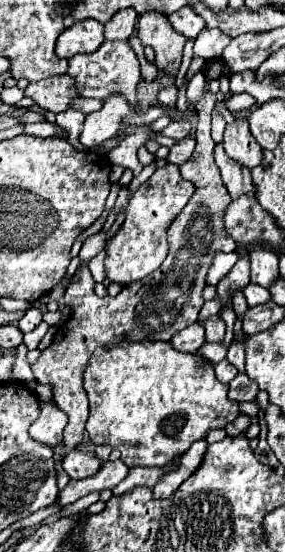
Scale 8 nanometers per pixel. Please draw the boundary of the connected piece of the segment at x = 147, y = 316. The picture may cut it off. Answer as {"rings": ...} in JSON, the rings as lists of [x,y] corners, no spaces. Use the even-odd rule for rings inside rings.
{"rings":[[[211,63],[205,69],[205,95],[195,103],[195,109],[199,113],[199,125],[197,125],[197,147],[193,155],[179,165],[181,177],[191,181],[195,185],[195,193],[191,195],[185,209],[179,213],[179,217],[169,227],[169,255],[165,263],[149,275],[145,281],[131,283],[121,289],[117,297],[97,297],[93,291],[93,277],[87,267],[81,267],[77,271],[75,283],[71,283],[65,291],[65,305],[71,307],[71,317],[57,329],[57,335],[53,337],[53,343],[41,353],[39,361],[31,365],[35,381],[41,385],[49,385],[53,389],[53,401],[67,413],[69,423],[63,433],[63,443],[67,447],[67,453],[77,447],[83,439],[87,415],[89,415],[89,403],[87,393],[83,389],[83,371],[87,361],[91,359],[93,351],[99,347],[113,347],[119,345],[123,339],[143,341],[169,341],[175,333],[181,329],[193,325],[199,317],[199,309],[205,303],[201,291],[207,285],[205,277],[211,267],[211,261],[217,251],[231,253],[235,251],[237,243],[235,239],[225,231],[223,213],[229,205],[231,197],[221,181],[219,167],[213,159],[215,141],[211,139],[211,111],[215,107],[215,95],[209,91],[209,81],[219,79],[225,71],[225,65]]]}

